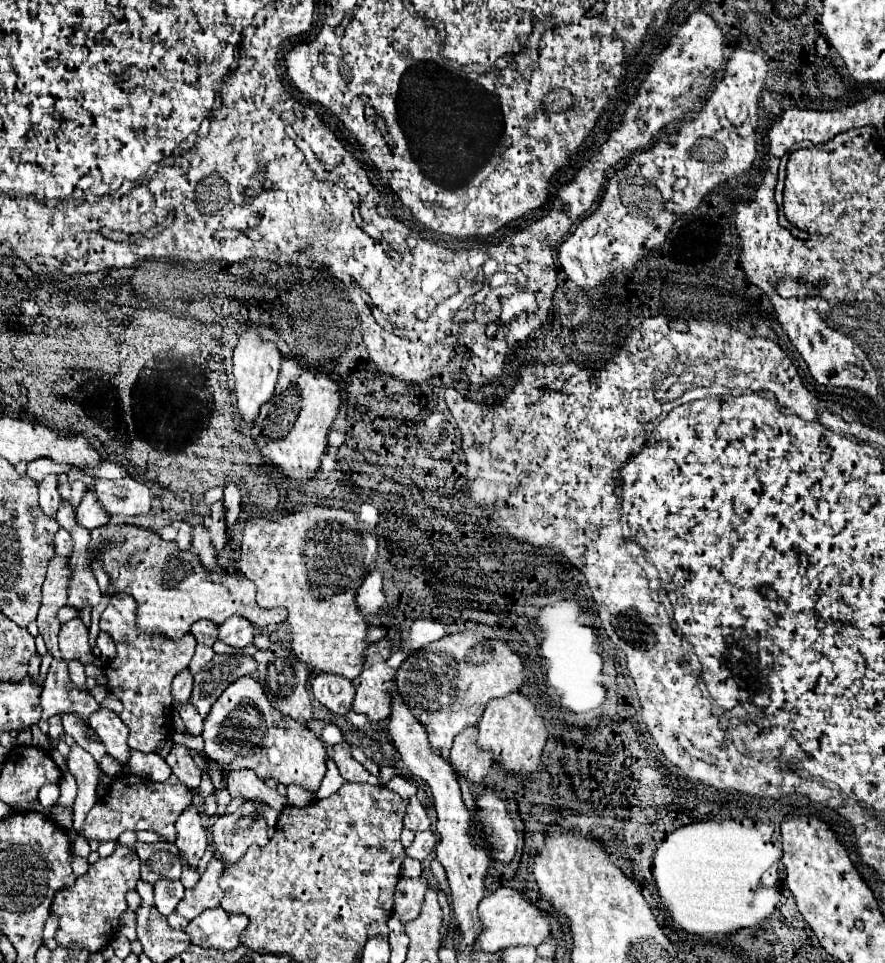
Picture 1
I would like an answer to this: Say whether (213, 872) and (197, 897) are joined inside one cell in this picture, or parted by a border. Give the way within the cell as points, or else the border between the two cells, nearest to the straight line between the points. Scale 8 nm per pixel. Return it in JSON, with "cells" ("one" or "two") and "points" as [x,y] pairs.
{"cells":"one","points":[[211,887]]}

